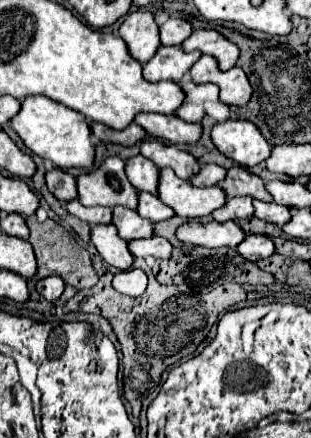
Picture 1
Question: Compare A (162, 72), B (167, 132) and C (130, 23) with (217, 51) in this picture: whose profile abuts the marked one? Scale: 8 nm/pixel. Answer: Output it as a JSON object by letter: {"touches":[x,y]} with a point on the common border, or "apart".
{"A":{"touches":[191,51]},"B":"apart","C":"apart"}

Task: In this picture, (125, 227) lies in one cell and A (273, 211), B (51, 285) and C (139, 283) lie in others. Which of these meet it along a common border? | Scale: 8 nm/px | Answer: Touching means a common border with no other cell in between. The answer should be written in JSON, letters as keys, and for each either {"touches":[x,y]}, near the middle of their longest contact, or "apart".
{"A":"apart","B":"apart","C":"apart"}

